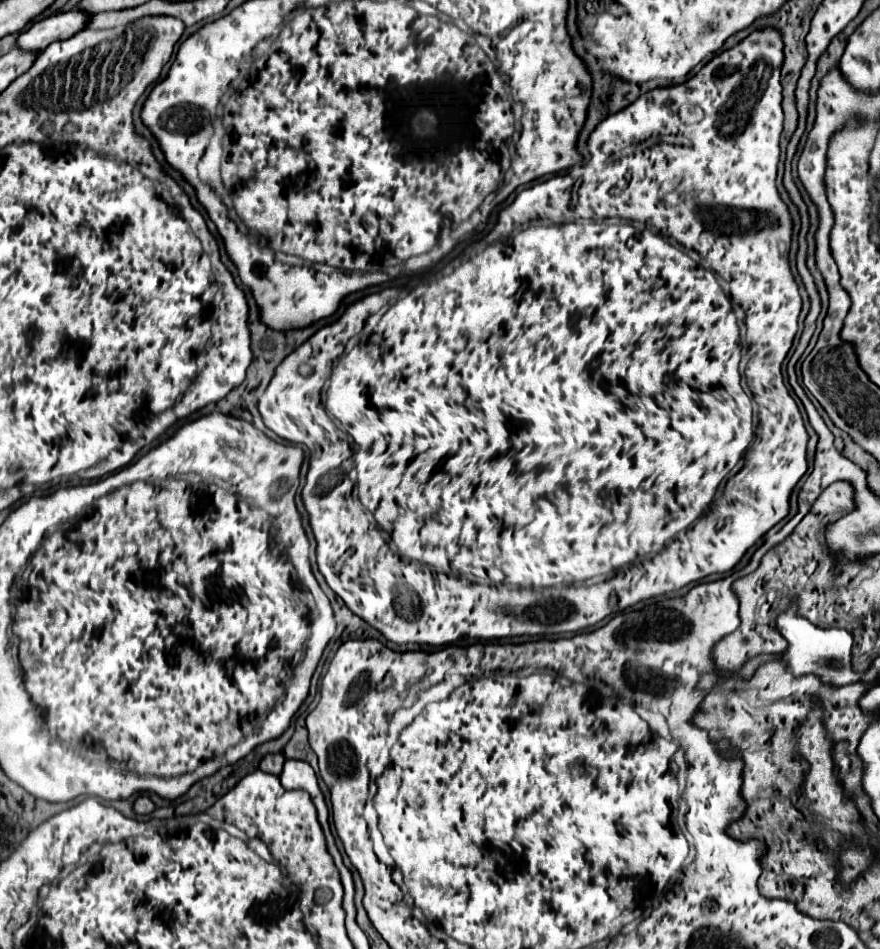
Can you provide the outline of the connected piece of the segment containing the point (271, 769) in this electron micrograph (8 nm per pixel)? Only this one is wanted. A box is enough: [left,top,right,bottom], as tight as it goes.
[260,754,284,776]

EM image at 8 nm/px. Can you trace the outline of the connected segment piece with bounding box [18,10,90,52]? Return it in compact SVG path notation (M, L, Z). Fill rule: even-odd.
M68 10L68 12L58 12L54 16L48 16L40 22L36 22L30 30L22 32L18 38L18 46L24 50L44 50L48 44L56 40L66 40L80 32L90 14L82 10Z

